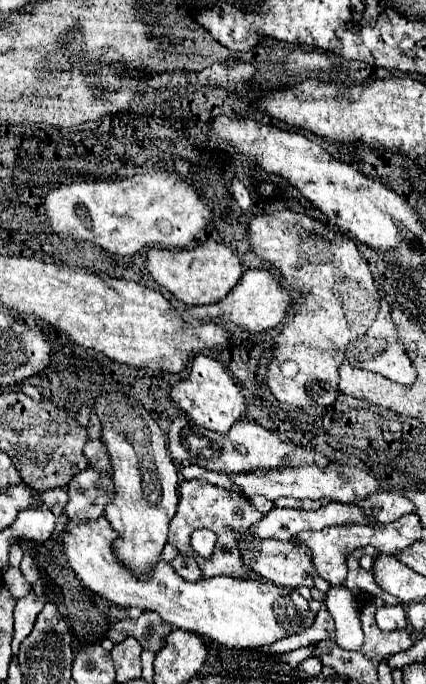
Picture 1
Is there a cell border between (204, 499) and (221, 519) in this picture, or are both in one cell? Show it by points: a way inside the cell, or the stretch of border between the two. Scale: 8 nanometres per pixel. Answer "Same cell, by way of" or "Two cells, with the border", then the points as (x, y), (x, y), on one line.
Same cell, by way of (208, 509)

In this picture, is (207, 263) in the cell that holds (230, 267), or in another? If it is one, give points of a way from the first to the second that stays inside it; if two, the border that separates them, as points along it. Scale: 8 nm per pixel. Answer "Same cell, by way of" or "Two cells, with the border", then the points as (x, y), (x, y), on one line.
Same cell, by way of (229, 269)

